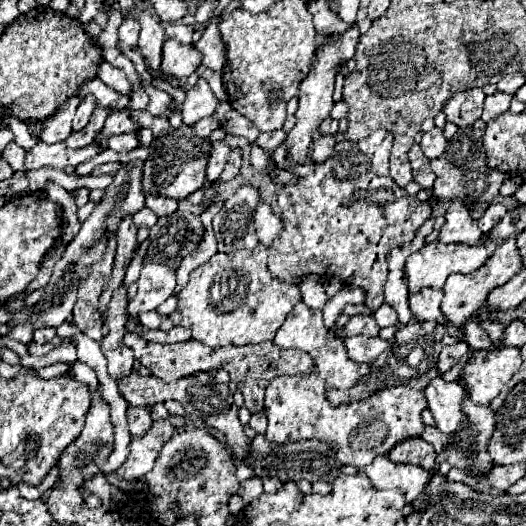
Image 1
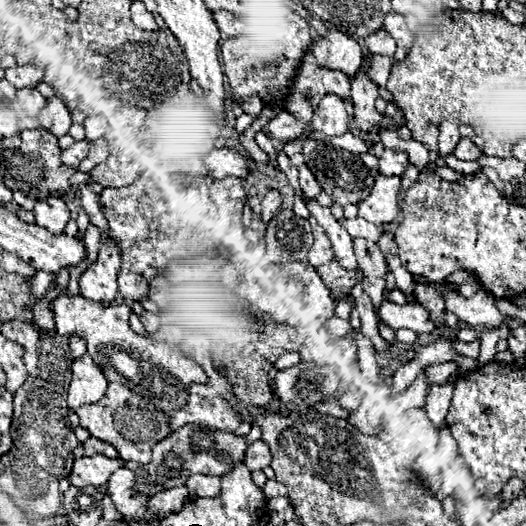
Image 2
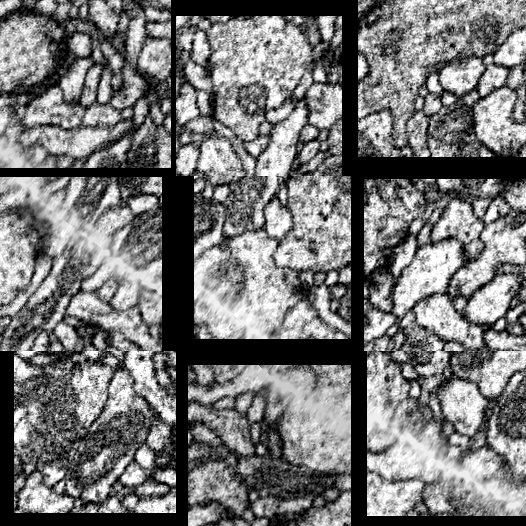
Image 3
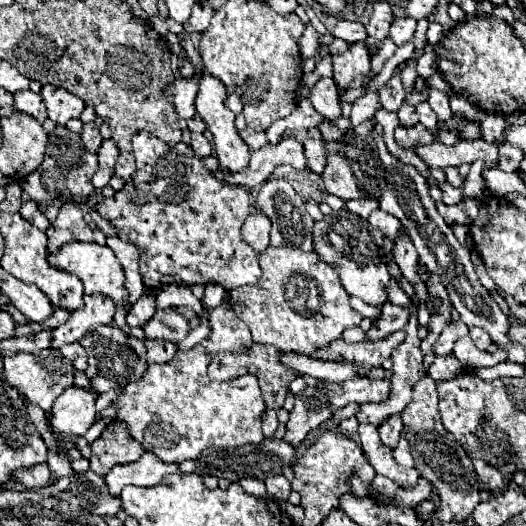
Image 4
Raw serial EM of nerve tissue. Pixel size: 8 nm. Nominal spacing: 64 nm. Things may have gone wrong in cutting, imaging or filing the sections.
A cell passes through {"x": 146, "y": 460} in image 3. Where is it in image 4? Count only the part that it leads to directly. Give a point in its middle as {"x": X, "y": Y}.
{"x": 402, "y": 454}

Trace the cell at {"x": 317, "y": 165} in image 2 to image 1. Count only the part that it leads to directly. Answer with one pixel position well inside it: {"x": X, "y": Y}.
{"x": 177, "y": 167}

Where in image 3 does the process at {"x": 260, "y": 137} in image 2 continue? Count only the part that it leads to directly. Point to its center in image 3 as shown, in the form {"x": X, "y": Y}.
{"x": 256, "y": 62}

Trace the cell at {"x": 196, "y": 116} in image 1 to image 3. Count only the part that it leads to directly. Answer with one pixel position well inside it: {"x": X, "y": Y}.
{"x": 185, "y": 107}

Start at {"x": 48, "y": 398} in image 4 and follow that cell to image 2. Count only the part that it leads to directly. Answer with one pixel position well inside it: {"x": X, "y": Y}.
{"x": 8, "y": 355}

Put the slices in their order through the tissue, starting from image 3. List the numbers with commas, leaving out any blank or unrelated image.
3, 4, 1, 2

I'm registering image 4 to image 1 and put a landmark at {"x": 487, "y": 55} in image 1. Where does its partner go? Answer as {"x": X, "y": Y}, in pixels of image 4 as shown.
{"x": 38, "y": 55}

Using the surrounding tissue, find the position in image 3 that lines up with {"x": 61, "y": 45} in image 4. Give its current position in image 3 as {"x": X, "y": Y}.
{"x": 462, "y": 20}

